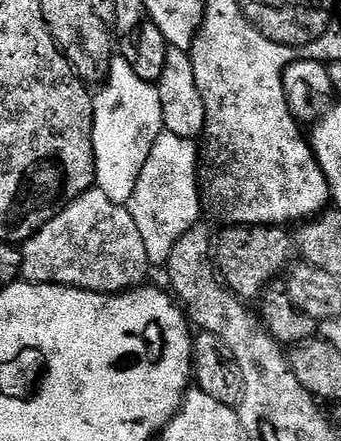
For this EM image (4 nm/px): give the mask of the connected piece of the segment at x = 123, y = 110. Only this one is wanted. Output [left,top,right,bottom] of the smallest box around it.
[92,57,164,161]

